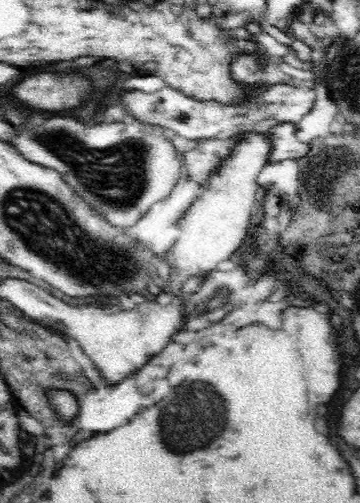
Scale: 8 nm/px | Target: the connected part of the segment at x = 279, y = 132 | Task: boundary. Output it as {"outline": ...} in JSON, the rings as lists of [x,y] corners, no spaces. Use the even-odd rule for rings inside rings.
{"outline":[[[280,123],[272,127],[272,137],[268,135],[272,153],[270,161],[282,161],[282,159],[298,159],[304,157],[310,150],[310,145],[296,137],[296,125],[294,123]]]}

